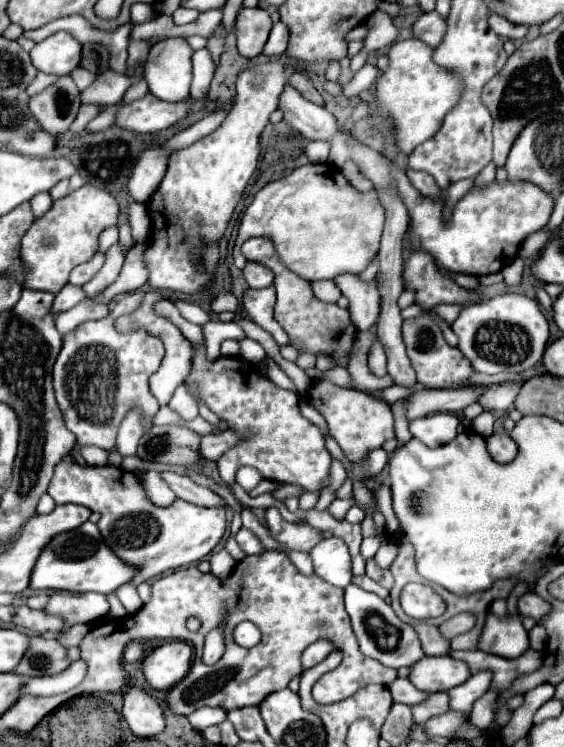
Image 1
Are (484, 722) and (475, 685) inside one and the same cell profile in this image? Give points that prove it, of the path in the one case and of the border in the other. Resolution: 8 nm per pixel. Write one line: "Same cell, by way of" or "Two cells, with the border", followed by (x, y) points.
Two cells, with the border (469, 720), (474, 703), (479, 698), (481, 698), (489, 689)

